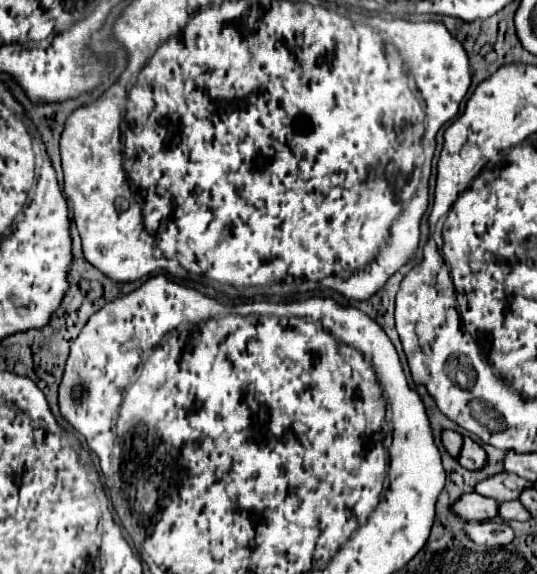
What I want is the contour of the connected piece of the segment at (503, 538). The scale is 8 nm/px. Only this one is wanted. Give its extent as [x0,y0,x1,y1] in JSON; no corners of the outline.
[465,520,515,546]

